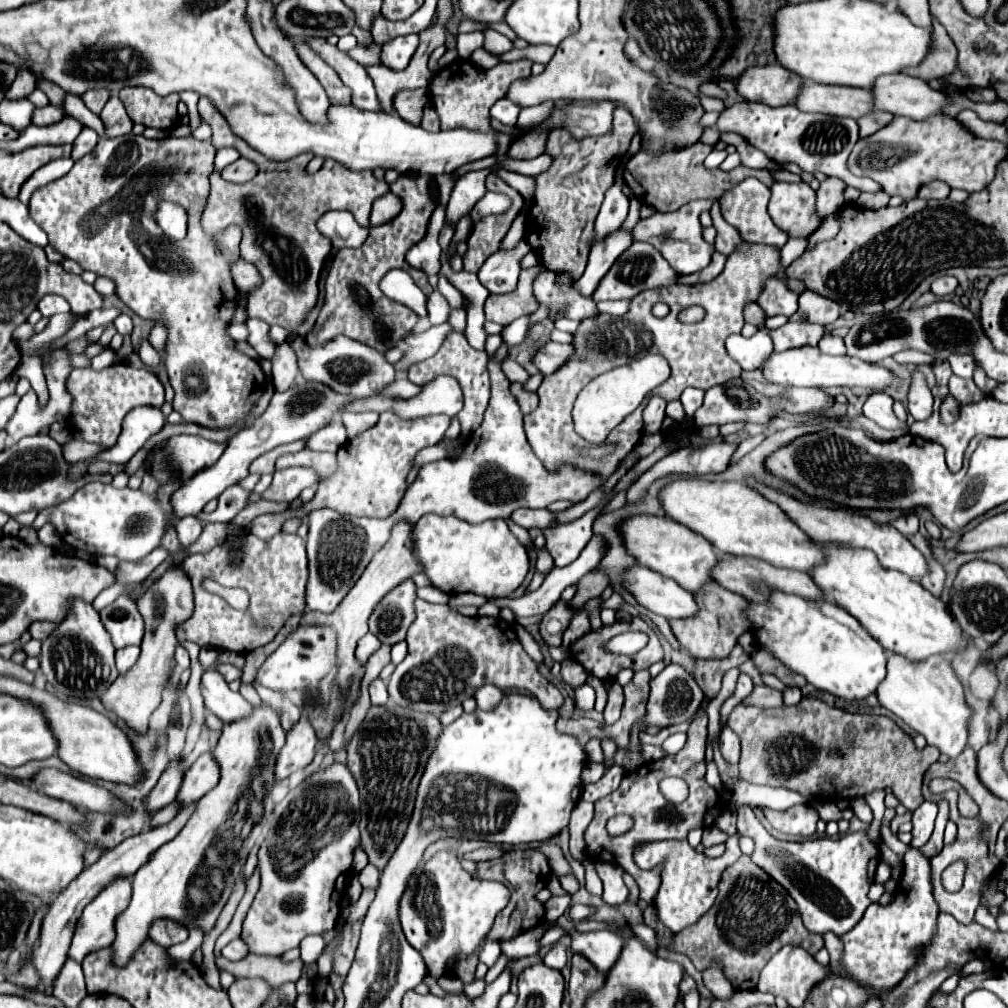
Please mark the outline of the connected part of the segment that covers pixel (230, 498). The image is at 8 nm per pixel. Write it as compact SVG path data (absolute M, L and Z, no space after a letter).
M233 484L233 486L229 486L229 490L225 490L219 496L219 504L217 504L215 512L207 514L202 511L196 517L204 523L223 522L223 524L227 524L247 506L249 496L251 496L251 490L245 490L239 484Z

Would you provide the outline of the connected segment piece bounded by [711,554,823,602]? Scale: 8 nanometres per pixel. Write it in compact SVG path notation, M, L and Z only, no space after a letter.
M725 554L721 556L721 560L713 566L711 570L711 578L721 584L723 588L735 592L735 594L741 594L743 598L747 600L753 600L753 602L763 602L763 598L767 598L769 594L769 588L779 588L787 594L799 594L803 598L823 598L823 592L815 586L815 582L805 574L805 572L799 572L799 570L785 570L785 568L777 568L769 562L763 562L759 558L743 558L743 556L733 556L733 554Z

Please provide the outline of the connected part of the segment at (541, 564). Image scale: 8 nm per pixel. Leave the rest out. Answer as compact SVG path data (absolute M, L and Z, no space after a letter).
M543 548L543 550L539 552L539 558L537 558L537 572L547 574L551 568L553 568L553 558L551 558L549 552Z

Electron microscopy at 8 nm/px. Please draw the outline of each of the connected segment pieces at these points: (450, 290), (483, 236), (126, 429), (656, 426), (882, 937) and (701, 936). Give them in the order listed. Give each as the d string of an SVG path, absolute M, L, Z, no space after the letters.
M439 274L439 286L437 290L447 298L447 302L451 304L451 308L465 308L465 302L463 302L463 294L457 292L445 278L445 274Z
M489 174L487 176L487 190L489 192L501 192L505 196L511 198L511 206L507 212L503 214L491 214L491 216L485 216L483 220L479 220L469 238L467 238L467 252L463 254L463 268L467 272L475 272L481 268L483 260L497 252L499 250L499 244L501 240L505 238L513 218L519 214L521 206L523 206L523 196L513 190L509 184L505 184L499 176L495 174Z
M137 406L123 420L123 434L119 436L119 442L113 448L99 454L97 458L107 460L107 462L115 462L115 464L129 462L131 456L153 434L157 434L163 428L163 424L165 424L165 418L163 418L159 408L155 408L155 406Z
M651 396L649 404L643 410L643 420L645 420L645 432L653 434L661 430L661 422L665 418L665 400L661 396Z
M909 848L903 856L903 866L903 876L897 884L899 892L893 902L887 906L871 904L861 922L843 934L845 972L859 982L875 986L875 990L889 990L891 986L897 986L903 980L903 974L921 960L925 948L931 944L931 934L935 934L939 908L931 892L929 860L917 848Z
M741 856L735 864L723 870L719 880L719 896L711 910L703 914L699 922L687 926L683 936L675 936L671 950L689 956L697 970L707 968L711 958L719 958L725 964L725 974L735 990L753 990L757 986L759 972L771 956L789 944L801 946L809 954L817 954L825 942L823 936L803 930L795 900L787 894L787 890L767 876L765 870L759 870L749 856Z

